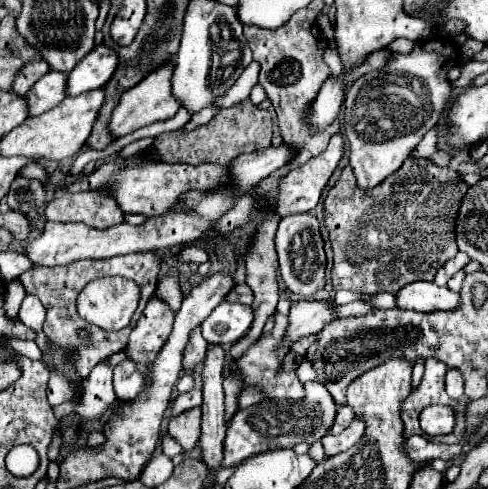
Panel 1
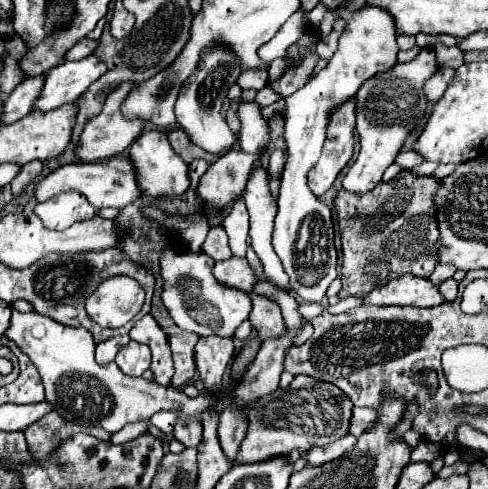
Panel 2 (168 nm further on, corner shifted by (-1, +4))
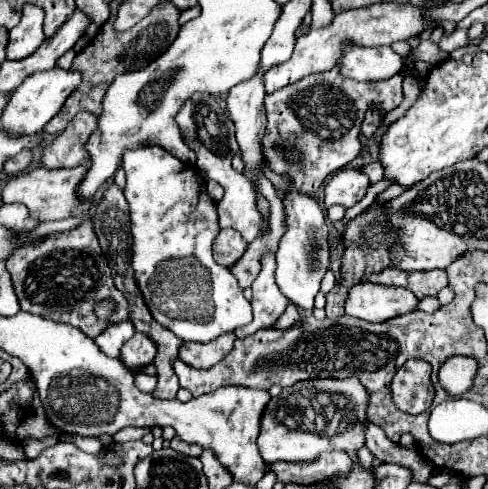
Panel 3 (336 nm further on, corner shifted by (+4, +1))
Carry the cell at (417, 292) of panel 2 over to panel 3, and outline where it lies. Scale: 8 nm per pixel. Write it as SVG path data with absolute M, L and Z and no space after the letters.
M360 282L348 290L348 298L346 298L344 308L346 308L348 316L354 316L354 318L360 318L366 322L386 322L388 318L396 318L400 314L408 314L408 312L416 310L416 304L418 304L418 300L414 298L414 294L410 290Z

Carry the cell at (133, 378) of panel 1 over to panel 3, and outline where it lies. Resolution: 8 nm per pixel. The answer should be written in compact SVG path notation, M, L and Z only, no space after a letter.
M136 332L122 346L122 360L124 360L126 366L152 364L154 356L156 356L156 344L146 334L140 334L140 332Z

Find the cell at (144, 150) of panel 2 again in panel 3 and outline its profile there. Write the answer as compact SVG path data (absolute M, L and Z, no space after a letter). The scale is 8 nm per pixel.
M148 146L130 150L124 154L122 168L126 172L124 196L130 206L130 232L132 232L132 268L136 274L138 288L152 318L164 328L172 330L180 340L188 342L210 342L220 334L234 332L252 320L250 302L244 298L232 272L212 258L212 242L220 232L216 202L208 196L206 182L194 166L180 162L160 146Z

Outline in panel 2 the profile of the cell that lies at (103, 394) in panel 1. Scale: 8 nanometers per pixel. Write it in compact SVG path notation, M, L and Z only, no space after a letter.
M129 335L111 337L111 339L103 341L103 343L99 343L99 345L97 345L97 351L95 351L95 359L97 359L97 363L101 363L101 365L111 363L111 361L115 359L117 351L119 351L123 345L127 345L127 343L129 343Z

